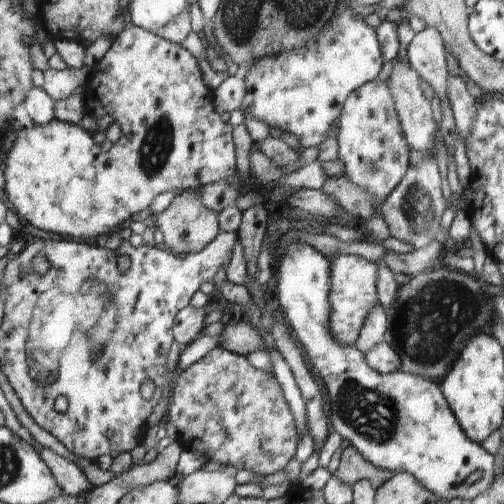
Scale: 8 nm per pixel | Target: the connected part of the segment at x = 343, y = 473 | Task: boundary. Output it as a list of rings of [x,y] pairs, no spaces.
[[[348,446],[342,452],[340,466],[338,466],[338,470],[334,472],[333,476],[336,476],[340,482],[352,487],[358,480],[370,480],[370,484],[374,486],[374,489],[378,489],[392,478],[393,473],[373,466],[352,446]]]

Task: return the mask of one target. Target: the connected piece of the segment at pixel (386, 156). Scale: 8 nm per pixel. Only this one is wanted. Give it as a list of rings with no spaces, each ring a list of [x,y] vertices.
[[[388,80],[369,81],[353,90],[343,104],[337,125],[338,159],[344,164],[345,178],[384,202],[410,166],[410,148],[401,130],[394,98],[388,90]]]

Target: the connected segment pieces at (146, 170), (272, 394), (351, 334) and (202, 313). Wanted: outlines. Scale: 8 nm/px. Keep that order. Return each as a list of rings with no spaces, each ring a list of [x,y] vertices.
[[[130,21],[126,22],[124,30],[114,37],[110,48],[105,55],[88,70],[88,84],[86,88],[90,88],[92,92],[92,110],[88,113],[94,118],[98,132],[105,132],[111,124],[118,124],[121,128],[121,136],[117,142],[107,152],[102,152],[99,144],[94,142],[93,134],[88,134],[86,130],[78,125],[61,121],[56,118],[50,119],[43,125],[34,124],[31,128],[24,127],[18,132],[16,140],[6,155],[6,166],[4,166],[4,190],[8,194],[8,200],[14,206],[15,213],[25,222],[32,226],[60,234],[60,236],[72,236],[72,238],[96,238],[102,234],[108,234],[108,230],[116,228],[120,222],[124,222],[126,218],[132,217],[132,214],[138,214],[142,210],[151,206],[150,202],[159,194],[165,191],[178,190],[196,190],[201,189],[207,184],[231,180],[237,174],[236,155],[234,153],[234,142],[232,141],[233,126],[230,123],[223,122],[220,119],[221,113],[214,110],[214,92],[204,84],[198,61],[194,56],[180,44],[171,43],[152,31],[138,28]]]
[[[218,346],[186,370],[178,370],[173,388],[165,421],[168,420],[176,426],[176,440],[183,450],[201,451],[219,465],[234,466],[238,471],[252,470],[254,475],[259,476],[284,470],[295,456],[298,432],[294,430],[293,419],[288,404],[284,402],[280,384],[270,372],[254,370],[245,357],[236,356],[230,350]]]
[[[341,253],[330,262],[330,334],[338,340],[338,344],[355,346],[368,312],[372,312],[372,308],[379,303],[376,292],[378,266],[376,262],[349,253]]]
[[[188,305],[180,310],[174,318],[174,341],[178,342],[182,348],[186,348],[202,336],[202,330],[206,327],[204,325],[206,317],[208,317],[208,312],[205,307],[194,308]]]

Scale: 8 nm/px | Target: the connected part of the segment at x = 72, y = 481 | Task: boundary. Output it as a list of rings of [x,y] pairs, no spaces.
[[[39,446],[42,461],[52,470],[57,484],[61,486],[65,495],[72,499],[80,496],[86,490],[92,490],[92,484],[87,480],[80,467],[75,462],[66,460],[63,456],[56,454],[48,448]]]

